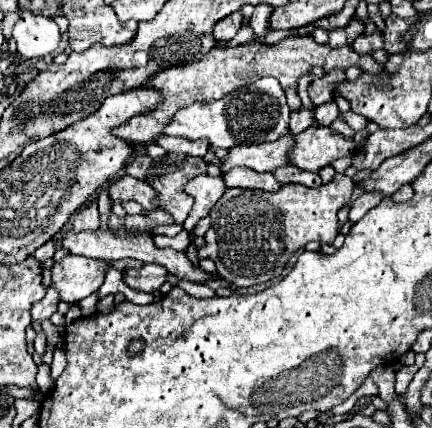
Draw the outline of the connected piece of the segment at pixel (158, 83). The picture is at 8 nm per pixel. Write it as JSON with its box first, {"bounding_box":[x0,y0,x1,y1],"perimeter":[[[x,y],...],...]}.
{"bounding_box":[114,36,386,144],"perimeter":[[[308,36],[288,38],[288,40],[282,40],[274,46],[262,46],[262,44],[242,44],[236,48],[214,46],[198,62],[168,68],[166,72],[158,72],[150,80],[150,86],[164,92],[164,96],[166,96],[164,104],[148,114],[140,114],[140,116],[130,118],[122,126],[118,126],[114,130],[114,134],[120,138],[126,138],[132,144],[150,144],[158,138],[158,134],[162,134],[162,128],[166,128],[172,122],[172,116],[188,104],[194,104],[194,102],[208,104],[212,100],[220,100],[222,96],[226,96],[228,92],[234,92],[240,86],[254,84],[262,76],[274,76],[280,82],[282,90],[290,90],[290,88],[298,90],[300,76],[310,74],[314,66],[320,66],[324,72],[334,70],[334,68],[346,72],[350,66],[358,66],[362,72],[368,72],[372,76],[382,76],[386,72],[384,66],[380,62],[376,62],[370,54],[360,56],[350,46],[344,46],[344,48],[322,46],[322,44],[316,44]]]}

